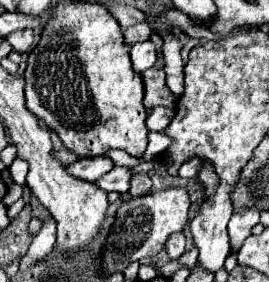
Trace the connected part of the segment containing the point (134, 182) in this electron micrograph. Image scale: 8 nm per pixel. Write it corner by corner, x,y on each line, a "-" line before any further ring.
135,175
133,179
131,179
131,189
129,189
129,193
133,195
133,197
143,197
143,195
147,195
149,191
151,191
151,179
147,177
147,175

